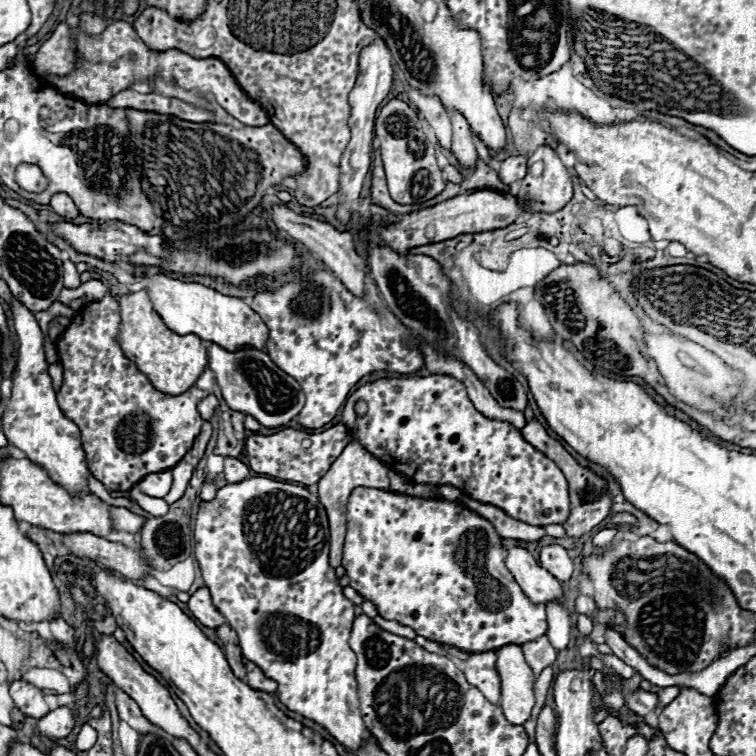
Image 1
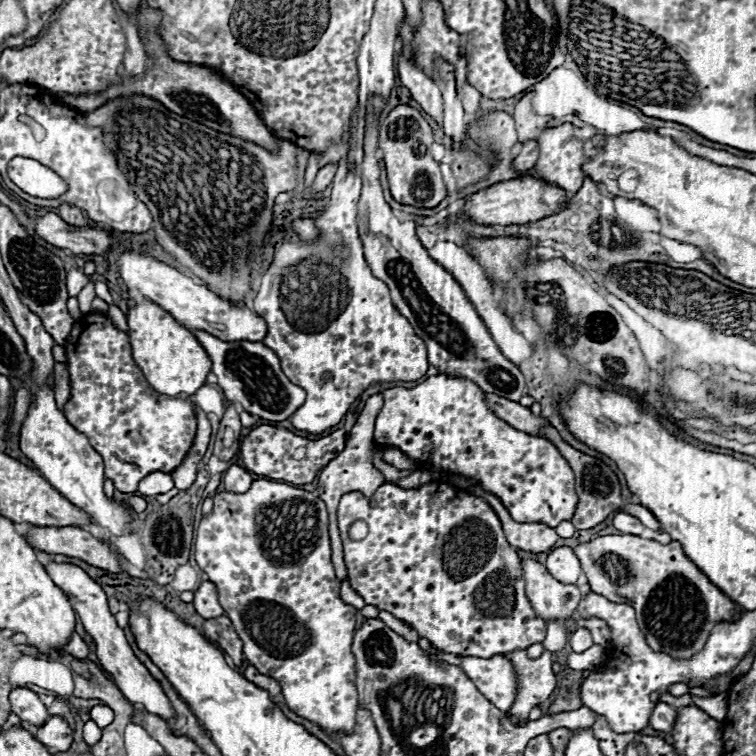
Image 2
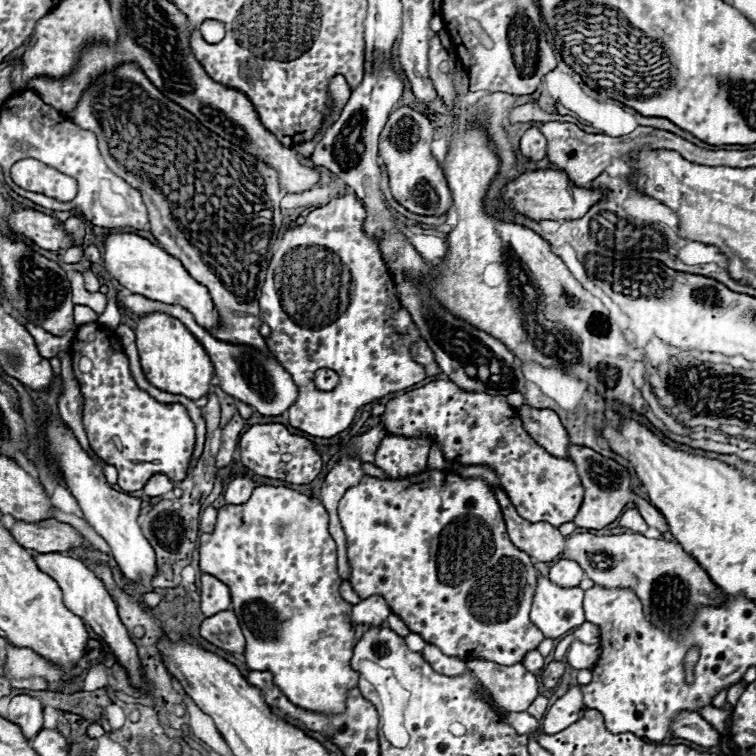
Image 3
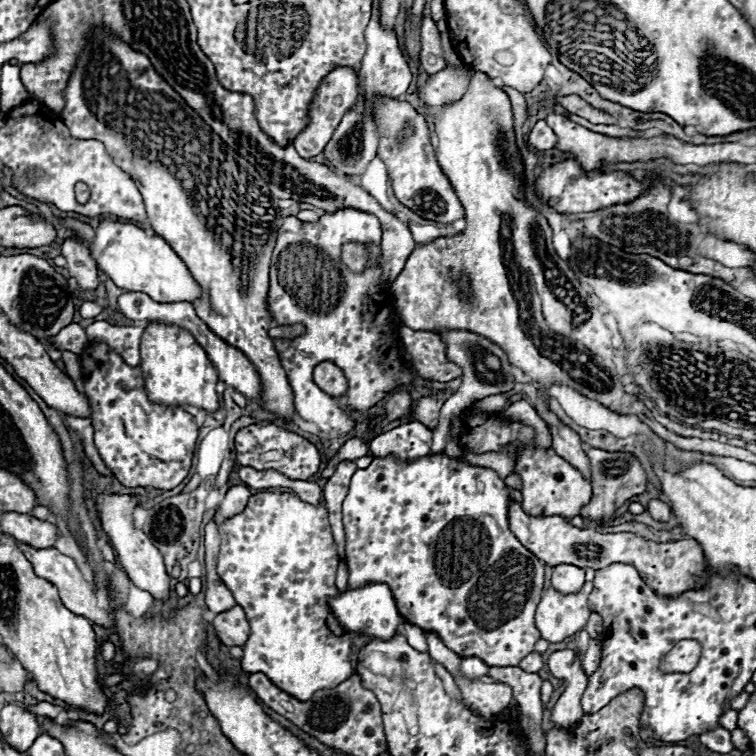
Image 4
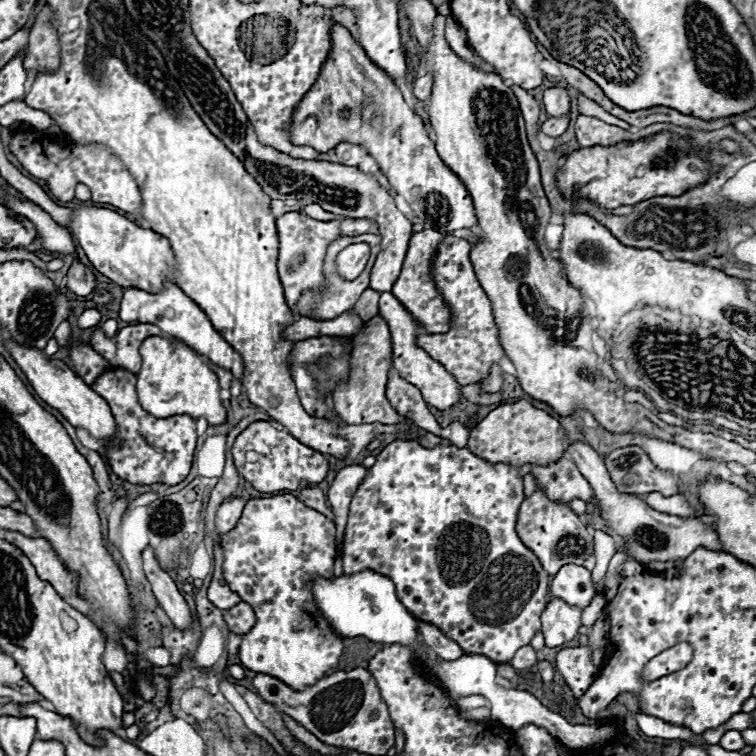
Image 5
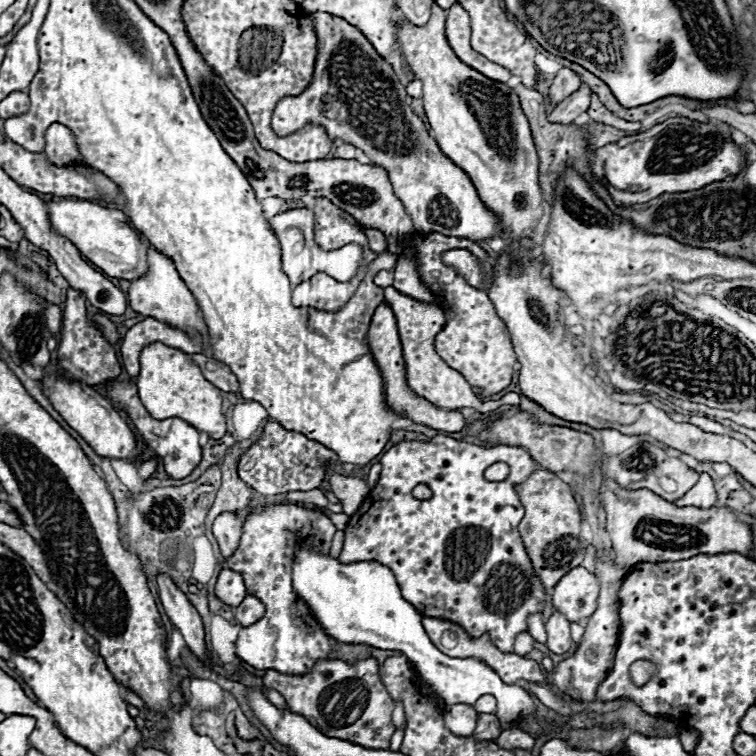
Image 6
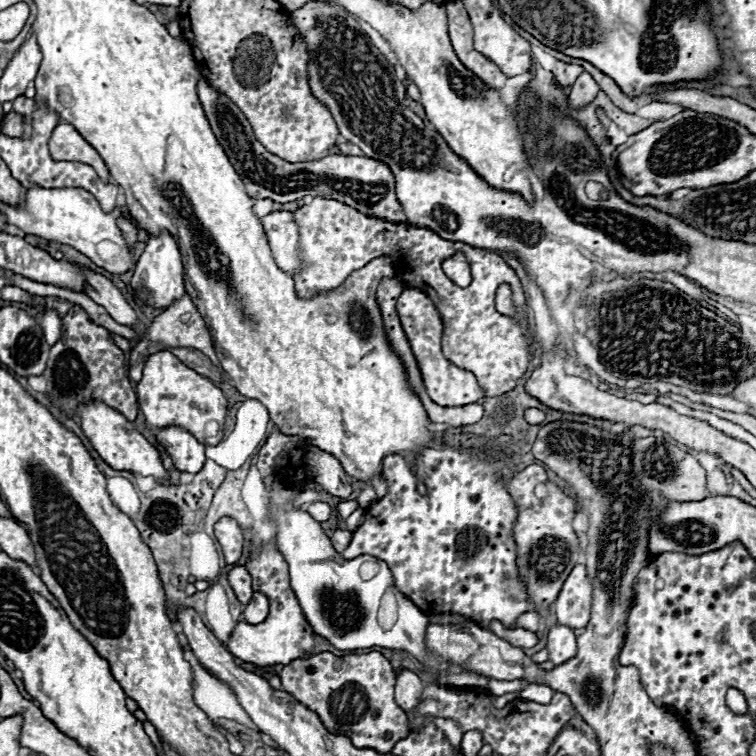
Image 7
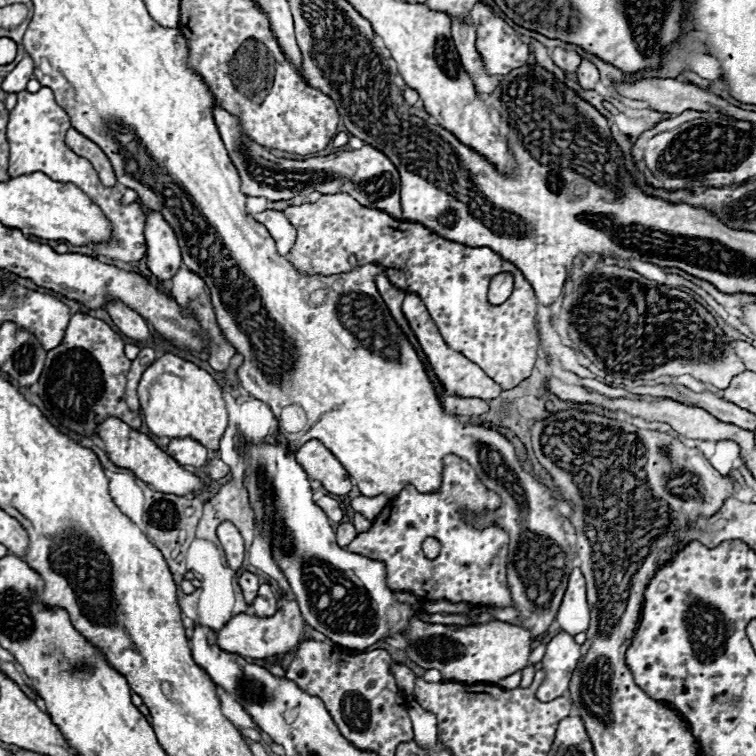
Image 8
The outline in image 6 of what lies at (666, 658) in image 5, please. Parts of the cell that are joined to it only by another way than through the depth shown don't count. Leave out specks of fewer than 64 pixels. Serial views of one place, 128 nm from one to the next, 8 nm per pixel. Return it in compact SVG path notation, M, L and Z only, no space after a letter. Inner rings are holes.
M638 660L631 665L631 674L632 682L636 686L642 686L648 682L654 672L656 672L656 667L654 664L648 660Z

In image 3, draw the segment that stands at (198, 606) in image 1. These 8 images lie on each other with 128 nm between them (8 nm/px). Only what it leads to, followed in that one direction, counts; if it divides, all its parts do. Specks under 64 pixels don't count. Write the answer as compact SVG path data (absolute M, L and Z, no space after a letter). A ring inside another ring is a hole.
M202 574L200 608L206 616L212 616L212 614L232 608L228 586L224 582L220 582L218 578L214 578L212 574Z

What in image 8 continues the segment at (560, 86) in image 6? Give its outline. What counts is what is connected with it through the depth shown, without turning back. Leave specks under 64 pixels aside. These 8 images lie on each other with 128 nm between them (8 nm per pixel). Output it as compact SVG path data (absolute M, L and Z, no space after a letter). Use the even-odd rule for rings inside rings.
M554 48L554 52L552 52L552 60L554 60L562 70L566 70L568 74L572 74L572 72L576 72L576 68L578 68L578 64L580 64L582 58L578 56L576 50Z

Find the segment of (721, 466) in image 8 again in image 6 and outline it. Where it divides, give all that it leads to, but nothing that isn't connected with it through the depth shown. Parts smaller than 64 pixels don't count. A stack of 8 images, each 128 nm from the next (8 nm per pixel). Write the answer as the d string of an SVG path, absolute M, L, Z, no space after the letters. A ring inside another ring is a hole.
M702 472L698 484L692 490L688 490L684 498L676 500L676 504L678 506L714 506L716 498L718 494L714 488L714 480L706 472Z

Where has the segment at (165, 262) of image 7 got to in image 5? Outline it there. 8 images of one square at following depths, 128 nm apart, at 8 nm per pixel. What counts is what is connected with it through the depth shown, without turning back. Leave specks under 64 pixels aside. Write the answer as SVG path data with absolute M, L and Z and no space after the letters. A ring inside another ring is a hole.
M164 282L162 290L158 294L150 294L146 290L138 290L138 288L128 288L120 302L120 318L126 322L138 320L144 324L154 324L164 334L182 340L184 344L194 348L198 354L210 358L210 362L230 370L238 380L242 378L244 368L242 368L240 356L232 350L232 346L228 346L228 342L224 342L224 338L220 338L220 334L216 334L216 330L208 322L208 316L200 310L200 306L196 306L196 302L190 296L184 294L184 290L178 284Z

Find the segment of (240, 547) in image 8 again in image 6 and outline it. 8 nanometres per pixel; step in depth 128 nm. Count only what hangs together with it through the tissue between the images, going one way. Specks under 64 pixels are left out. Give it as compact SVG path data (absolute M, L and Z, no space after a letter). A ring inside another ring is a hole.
M220 514L214 522L214 536L218 540L222 556L230 558L240 544L242 516L240 514Z

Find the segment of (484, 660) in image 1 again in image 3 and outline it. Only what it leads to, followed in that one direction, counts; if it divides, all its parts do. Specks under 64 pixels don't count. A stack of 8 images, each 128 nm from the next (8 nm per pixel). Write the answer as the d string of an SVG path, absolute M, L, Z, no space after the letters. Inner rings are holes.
M476 658L468 662L468 668L478 676L480 684L490 690L502 710L528 710L538 696L538 678L524 670L522 664L500 666Z

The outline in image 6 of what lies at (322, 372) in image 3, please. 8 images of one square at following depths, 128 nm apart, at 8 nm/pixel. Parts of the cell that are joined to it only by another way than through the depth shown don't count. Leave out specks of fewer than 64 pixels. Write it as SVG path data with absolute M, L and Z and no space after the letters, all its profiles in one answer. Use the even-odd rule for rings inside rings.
M382 302L376 308L376 314L372 318L370 330L368 330L368 344L372 350L372 356L384 376L384 386L386 386L386 402L392 410L396 412L404 412L406 418L426 424L434 430L444 430L444 432L460 432L466 426L466 418L462 416L460 410L440 410L438 406L432 406L426 398L416 396L406 382L406 364L404 364L404 354L402 354L402 342L398 336L398 326L396 326L396 318L392 314L392 308Z

